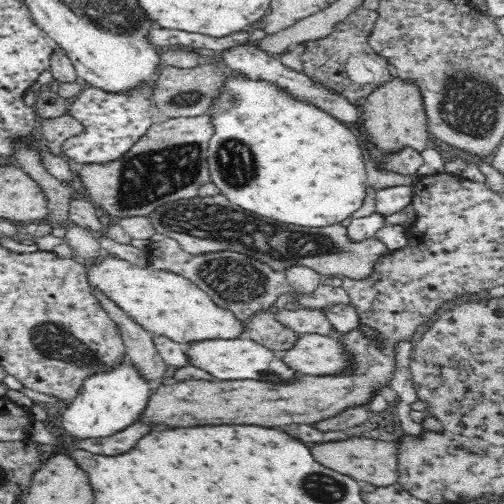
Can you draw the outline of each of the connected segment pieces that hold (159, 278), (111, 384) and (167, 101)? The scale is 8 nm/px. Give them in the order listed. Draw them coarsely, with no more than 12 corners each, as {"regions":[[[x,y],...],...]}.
{"regions":[[[104,258],[90,272],[172,342],[246,338],[246,322],[180,274]],[[122,358],[84,378],[64,406],[68,434],[108,436],[150,398],[148,380]],[[162,66],[152,102],[170,120],[208,112],[222,66]]]}

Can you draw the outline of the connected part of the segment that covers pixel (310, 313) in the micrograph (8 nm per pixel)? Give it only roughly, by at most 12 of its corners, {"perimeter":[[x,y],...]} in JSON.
{"perimeter":[[320,308],[276,310],[276,318],[298,334],[330,336],[334,330]]}

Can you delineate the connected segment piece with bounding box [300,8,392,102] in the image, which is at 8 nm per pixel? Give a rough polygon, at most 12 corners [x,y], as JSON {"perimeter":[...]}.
{"perimeter":[[358,8],[308,42],[304,74],[366,100],[392,74],[370,36],[378,12]]}

